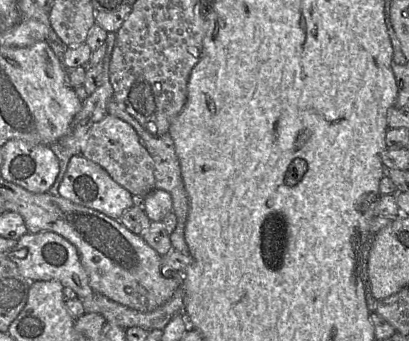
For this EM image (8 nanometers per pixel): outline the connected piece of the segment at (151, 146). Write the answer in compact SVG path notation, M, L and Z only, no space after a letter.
M113 97L107 104L107 113L118 117L126 123L130 124L140 137L140 143L147 149L150 156L152 157L154 161L155 187L157 189L162 189L170 193L173 200L173 213L177 217L176 228L169 235L172 249L184 255L189 255L189 248L185 241L185 227L188 220L189 200L184 187L184 183L182 181L180 165L175 152L175 146L172 138L168 134L163 136L152 135L134 117L124 111Z

